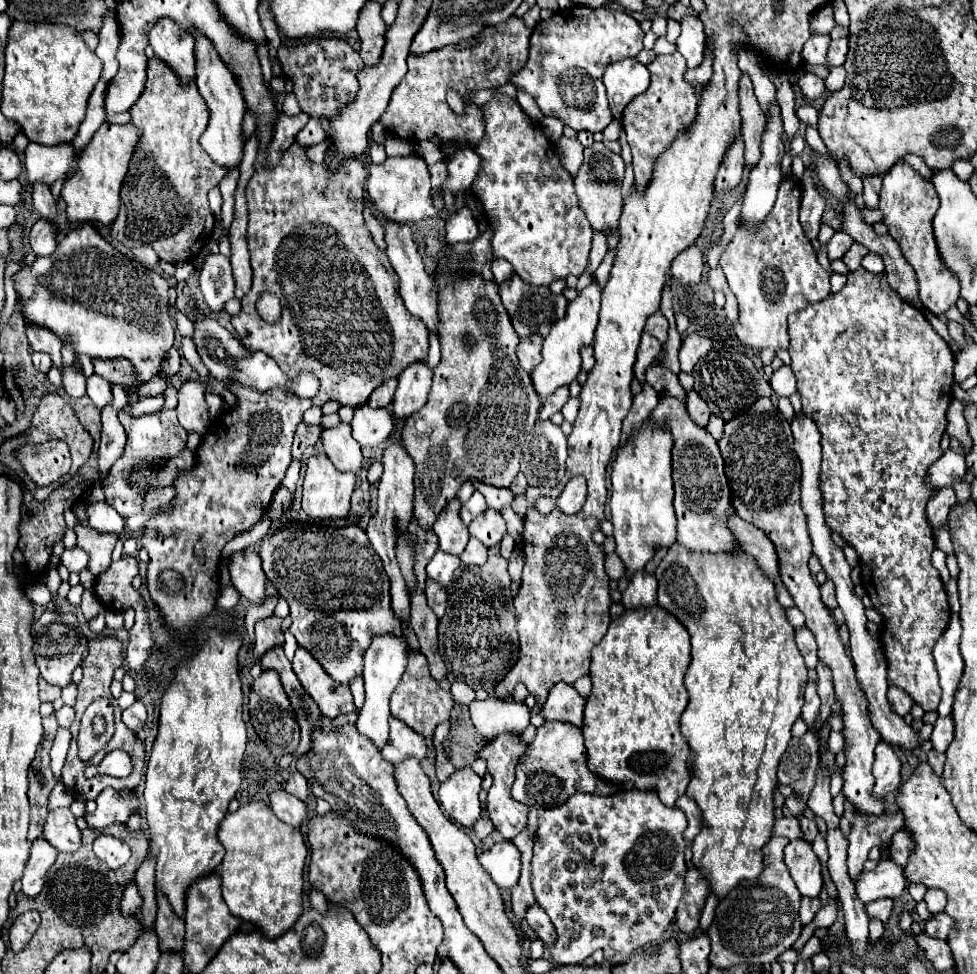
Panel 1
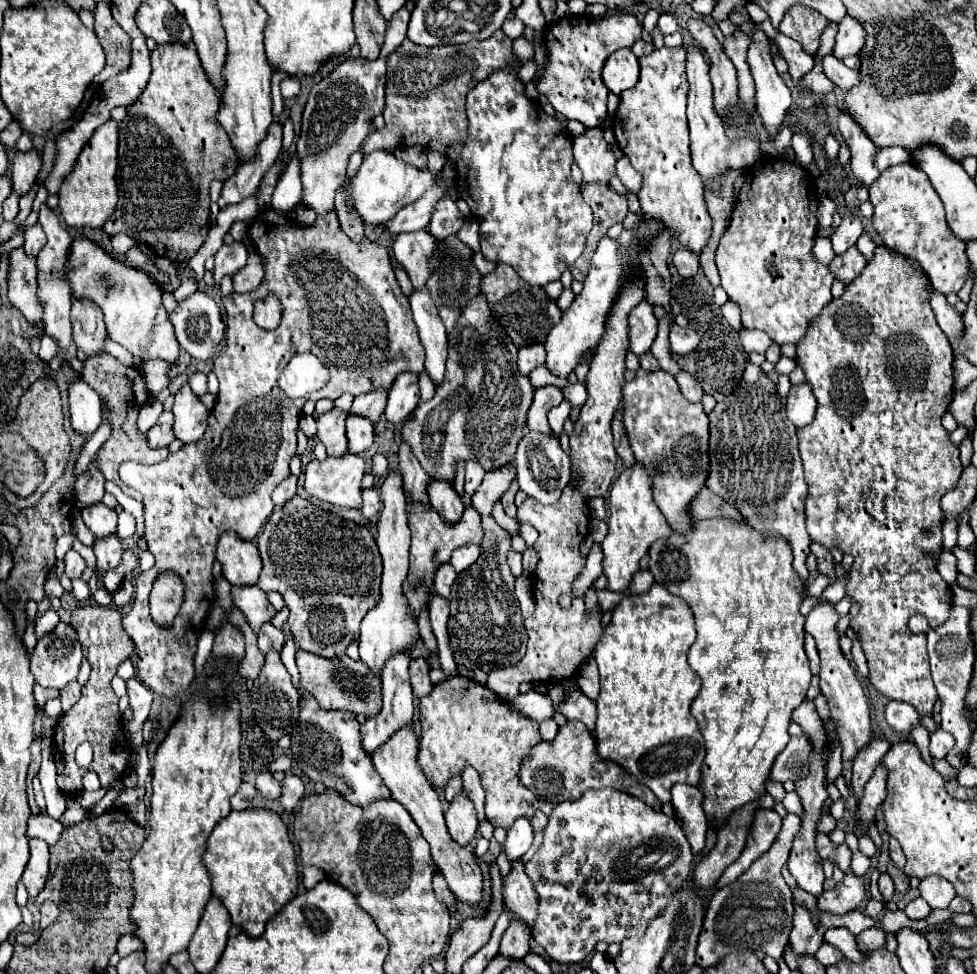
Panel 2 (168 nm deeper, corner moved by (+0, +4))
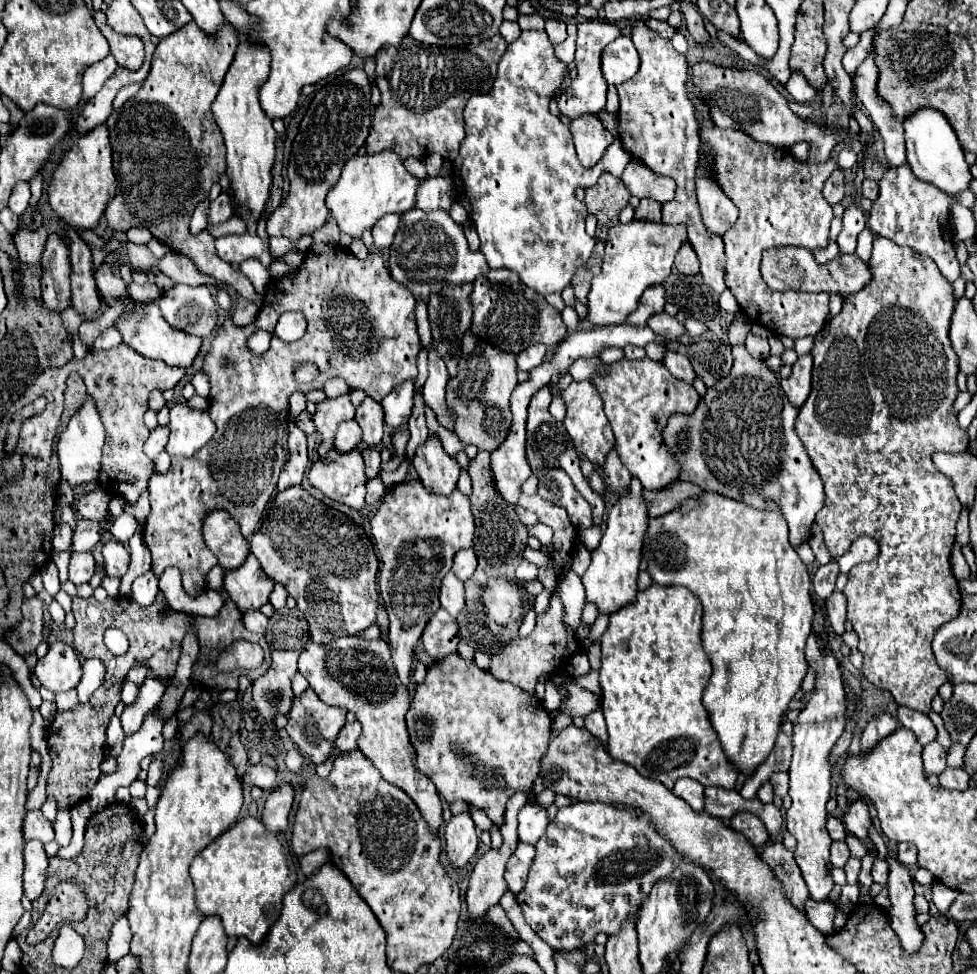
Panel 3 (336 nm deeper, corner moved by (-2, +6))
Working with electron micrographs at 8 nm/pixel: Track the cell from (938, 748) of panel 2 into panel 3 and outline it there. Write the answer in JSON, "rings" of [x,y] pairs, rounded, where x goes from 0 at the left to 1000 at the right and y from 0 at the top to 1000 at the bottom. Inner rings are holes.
{"rings":[[[957,760],[953,764],[949,764],[945,768],[945,784],[947,784],[947,795],[953,797],[953,795],[963,795],[967,791],[967,776],[969,776],[969,770]]]}

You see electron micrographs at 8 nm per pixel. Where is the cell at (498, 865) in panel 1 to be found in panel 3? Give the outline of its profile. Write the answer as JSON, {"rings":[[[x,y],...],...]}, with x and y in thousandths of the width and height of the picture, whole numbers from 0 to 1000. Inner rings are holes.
{"rings":[[[537,825],[531,834],[531,862],[548,869],[548,864],[558,856],[560,846],[560,834],[552,830],[552,825]]]}

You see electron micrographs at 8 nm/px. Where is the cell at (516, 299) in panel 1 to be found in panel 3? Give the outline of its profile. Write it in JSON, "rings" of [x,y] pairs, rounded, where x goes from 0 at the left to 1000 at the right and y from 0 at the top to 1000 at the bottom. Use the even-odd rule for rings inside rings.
{"rings":[[[501,277],[501,281],[490,283],[484,290],[482,300],[484,312],[484,341],[494,349],[511,355],[513,359],[531,363],[544,353],[558,353],[560,357],[572,355],[580,343],[580,335],[574,329],[574,320],[560,312],[558,304],[550,302],[541,294],[535,294],[533,285],[523,277]]]}

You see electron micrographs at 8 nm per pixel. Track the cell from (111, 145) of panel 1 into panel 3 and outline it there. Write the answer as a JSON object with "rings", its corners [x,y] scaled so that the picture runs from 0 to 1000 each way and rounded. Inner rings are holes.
{"rings":[[[107,127],[99,129],[91,138],[83,140],[62,162],[52,189],[50,189],[50,209],[71,232],[79,236],[95,236],[105,222],[107,211],[118,201],[120,183],[116,179],[116,162],[112,148],[112,133]]]}

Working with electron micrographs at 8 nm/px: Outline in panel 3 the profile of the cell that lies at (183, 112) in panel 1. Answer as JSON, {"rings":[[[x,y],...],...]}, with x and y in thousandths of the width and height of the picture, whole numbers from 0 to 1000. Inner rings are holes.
{"rings":[[[193,23],[191,27],[187,27],[187,31],[181,31],[179,35],[165,39],[157,55],[155,74],[144,86],[144,92],[136,101],[132,101],[122,113],[116,113],[107,125],[112,131],[112,142],[116,152],[116,175],[120,181],[120,199],[110,209],[107,224],[116,238],[122,236],[130,238],[136,232],[150,234],[175,259],[193,263],[204,279],[236,292],[245,302],[267,314],[267,304],[263,304],[259,292],[245,277],[238,277],[236,271],[228,269],[222,263],[220,244],[212,236],[206,236],[204,240],[195,240],[193,236],[193,226],[198,222],[198,216],[202,214],[204,207],[208,207],[214,201],[216,191],[224,185],[224,181],[230,177],[232,170],[230,148],[218,123],[216,105],[220,103],[226,90],[230,74],[243,51],[243,45],[245,45],[243,35],[232,25],[228,27],[224,39],[212,39],[212,35],[208,35],[200,27],[200,23]]]}

